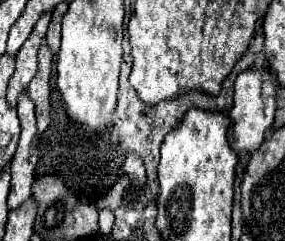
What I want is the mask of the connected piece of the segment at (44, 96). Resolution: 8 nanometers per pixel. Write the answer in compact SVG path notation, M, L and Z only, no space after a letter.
M47 44L41 46L39 50L39 70L35 74L35 78L29 82L27 90L31 100L35 102L35 110L37 110L37 128L39 134L49 126L49 112L51 112L51 102L49 102L49 78L51 78L51 66L53 66L53 54L51 48Z

